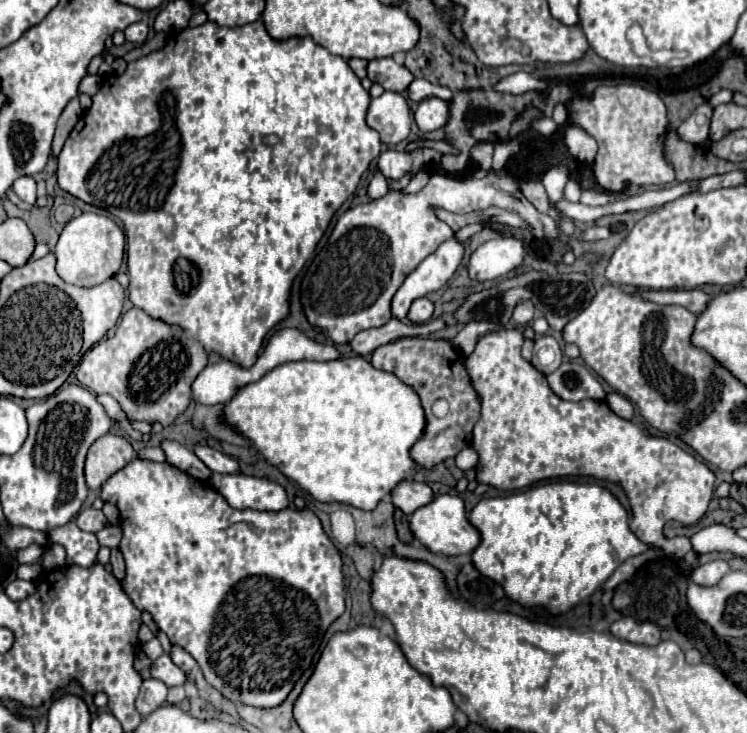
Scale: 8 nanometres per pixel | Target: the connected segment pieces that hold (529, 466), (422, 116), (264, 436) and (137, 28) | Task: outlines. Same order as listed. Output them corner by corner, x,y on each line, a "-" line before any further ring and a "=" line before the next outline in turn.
502,328
502,330
498,330
498,332
490,332
490,334
482,336
482,338
478,340
478,344
476,344
476,350
466,358
466,368
468,368
468,372
470,372
472,384
474,384
476,392
480,394
480,402
482,402
482,414
480,414
480,420
476,422
476,426
474,426
474,438
472,438
472,446
476,448
478,456
480,456
480,462
478,462
478,466
476,466
476,468
478,468
478,476
476,476
478,482
480,482
480,484
496,486
496,488
500,488
500,490
518,490
518,488
526,488
526,486
530,486
530,484
534,484
534,482
540,482
540,480
562,478
562,476
590,476
590,478
598,478
598,480
620,482
620,484
624,486
626,494
628,494
630,508
632,508
630,530
632,530
644,544
658,546
660,550
664,550
665,556
674,560
681,560
686,552
690,552
690,548
692,548
691,542
670,541
664,536
662,528
664,528
664,524
666,524
668,520
680,520
682,524
696,524
696,522
704,516
704,512
706,512
706,508
708,508
708,502
712,500
712,494
714,494
714,484
716,484
714,472
712,472
706,464
698,462
692,454
684,452
682,448
678,448
678,446
676,446
674,442
670,442
668,438
664,438
664,436
648,436
648,434
644,434
636,424
632,424
630,420
624,420
624,418
616,416
616,414
608,408
608,404
606,404
604,400
564,402
562,398
558,398
558,396
550,390
550,386
548,386
548,382
546,382
546,376
544,376
542,372
538,372
528,360
522,358
522,354
520,354
522,342
524,342
524,336
522,336
522,332
518,332
518,328
512,328
512,330
=
426,98
414,112
414,120
422,132
444,128
448,122
448,104
440,98
=
348,356
348,358
340,358
334,362
310,362
310,360
298,360
298,362
288,362
282,364
274,370
270,370
264,378
260,378
254,384
248,384
246,388
242,388
224,408
226,420
228,424
232,424
238,432
242,432
246,438
250,438
256,448
264,454
264,458
274,464
276,468
280,468
290,480
298,482
306,492
310,492
316,500
320,502
340,502
340,504
348,504
360,510
374,510
376,504
386,498
402,480
410,478
416,470
416,462
410,456
410,448
422,438
424,434
424,426
426,426
426,418
424,418
424,408
420,404
418,394
404,384
396,374
386,372
386,370
378,370
374,368
366,358
362,356
=
146,20
134,22
134,24
130,24
130,26
124,30
124,34
126,34
126,40
128,40
128,42
142,44
142,42
146,40
146,36
148,36
148,22
146,22

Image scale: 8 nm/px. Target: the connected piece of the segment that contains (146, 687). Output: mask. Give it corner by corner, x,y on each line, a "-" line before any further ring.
148,678
142,682
140,686
140,694
136,698
136,708
142,716
148,716
150,712
154,712
158,706
162,706
166,702
166,694
168,694
168,686
160,680

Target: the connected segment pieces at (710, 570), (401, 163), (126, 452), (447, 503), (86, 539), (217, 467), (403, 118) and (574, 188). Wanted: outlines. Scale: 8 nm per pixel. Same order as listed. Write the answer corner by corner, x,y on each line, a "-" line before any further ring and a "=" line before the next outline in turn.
712,560
708,564
698,566
698,570
692,574
692,580
700,586
714,586
728,572
730,572
730,568
728,568
726,560
=
386,150
380,154
378,160
378,168
380,172
390,178
390,180
400,180
406,172
406,156
410,156
408,152
396,152
396,150
=
104,434
92,444
86,458
86,482
88,488
100,488
104,480
116,474
134,458
132,444
116,434
=
450,494
436,496
436,502
432,502
432,506
424,506
424,510
416,510
416,514
410,516
410,528
414,536
428,546
430,552
444,556
472,554
480,544
480,532
466,518
464,502
460,496
450,496
=
74,520
52,528
46,532
50,542
60,544
66,548
66,564
68,566
80,566
80,568
88,568
96,562
96,554
100,550
98,538
92,532
84,532
80,530
=
194,446
194,454
212,470
220,474
236,474
238,472
238,462
210,446
=
384,92
370,102
366,122
380,134
382,142
396,146
410,134
412,120
408,102
398,92
=
570,179
566,184
566,190
564,190
564,198
570,200
570,202
578,202
581,196
581,188
576,180

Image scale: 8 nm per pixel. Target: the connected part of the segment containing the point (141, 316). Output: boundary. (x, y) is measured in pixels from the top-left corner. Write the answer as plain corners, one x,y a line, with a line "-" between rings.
130,308
122,316
116,334
110,340
100,340
82,356
80,364
76,366
76,378
90,392
110,394
114,400
118,400
128,418
170,426
188,408
192,398
190,386
200,370
206,368
206,358
208,354
202,350
202,346
194,338
188,338
188,332
184,332
180,326
170,326
166,322
150,318
140,308

